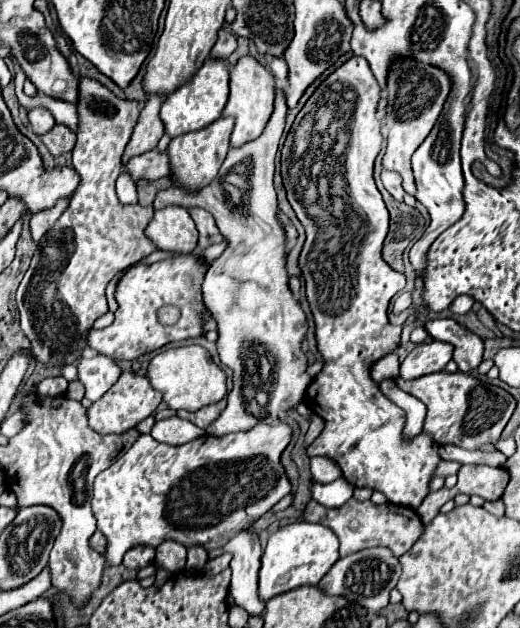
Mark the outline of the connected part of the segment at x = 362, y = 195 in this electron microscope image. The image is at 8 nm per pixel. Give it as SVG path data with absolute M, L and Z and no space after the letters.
M350 57L342 67L338 67L316 91L314 95L306 101L306 105L302 107L302 111L298 113L288 137L286 137L286 143L282 147L282 181L284 181L284 189L288 193L288 201L292 205L292 209L296 211L296 217L300 219L300 223L304 225L306 229L306 243L304 243L304 249L300 253L300 269L302 269L302 275L304 275L304 281L306 281L306 297L308 297L308 303L310 303L310 311L314 315L314 321L316 321L316 339L318 339L318 351L322 353L324 357L324 369L314 377L312 385L308 387L308 393L306 393L306 407L310 407L310 411L318 413L326 425L322 429L322 433L308 445L306 453L310 457L330 457L332 461L338 463L340 471L342 471L342 477L346 477L346 481L354 487L368 487L368 489L376 489L376 491L382 491L386 495L386 499L394 505L402 505L402 507L412 507L412 509L418 509L422 499L428 495L428 489L430 489L430 479L434 477L434 471L440 463L440 457L438 457L438 445L434 443L434 439L430 437L414 437L414 439L406 439L402 437L402 431L404 431L404 423L406 423L406 413L394 405L390 399L386 399L382 395L382 391L378 389L378 383L372 381L370 377L370 365L374 361L378 361L380 357L384 357L386 353L392 353L398 343L400 343L400 329L402 327L394 327L390 325L388 321L388 305L390 305L390 299L400 293L406 285L406 277L404 273L396 273L384 259L382 259L382 245L384 245L384 239L386 239L386 233L388 233L388 209L382 201L382 195L380 191L376 189L376 183L374 183L374 177L372 177L372 169L374 169L374 159L376 155L380 153L380 147L382 147L382 133L380 133L380 121L376 119L376 107L378 107L378 101L380 101L380 87L378 87L378 81L374 79L374 73L370 73L370 65L366 63L366 59L362 57Z

